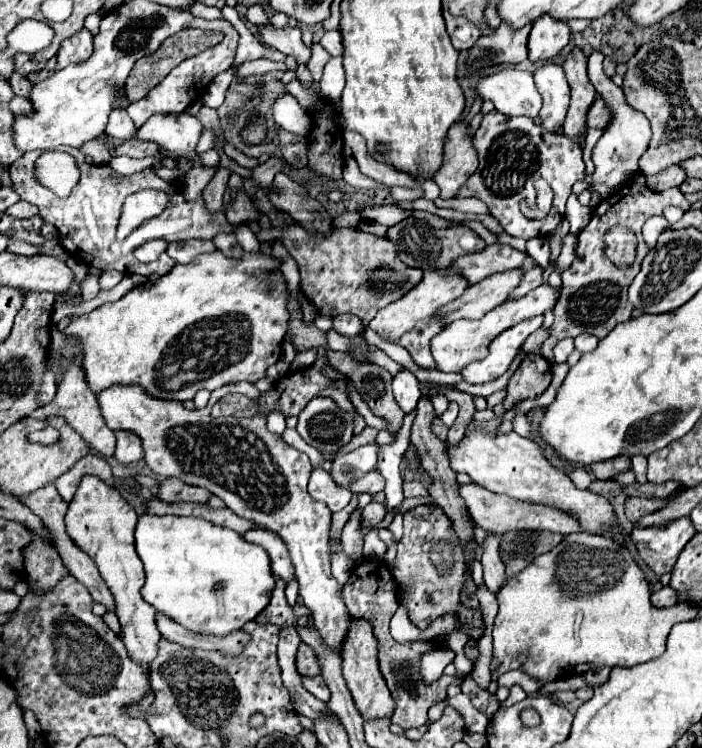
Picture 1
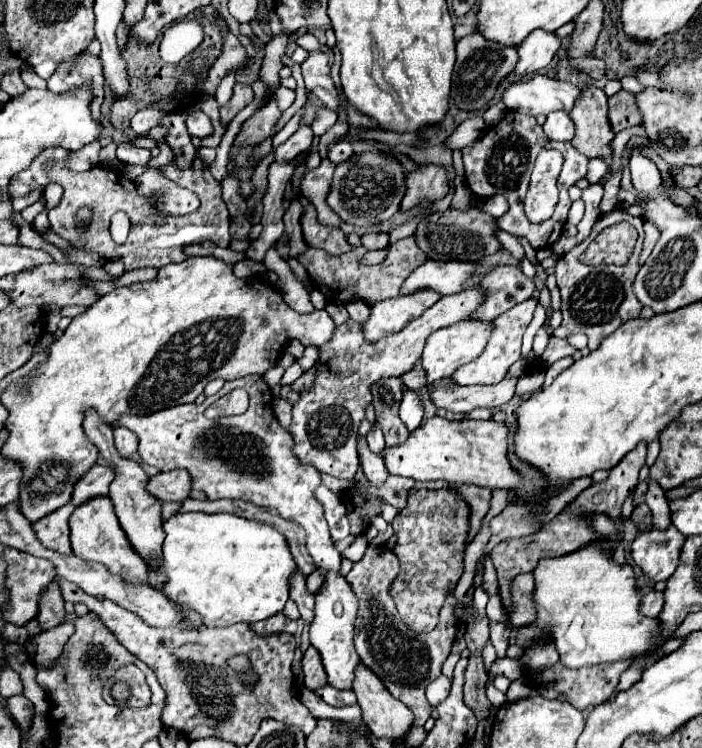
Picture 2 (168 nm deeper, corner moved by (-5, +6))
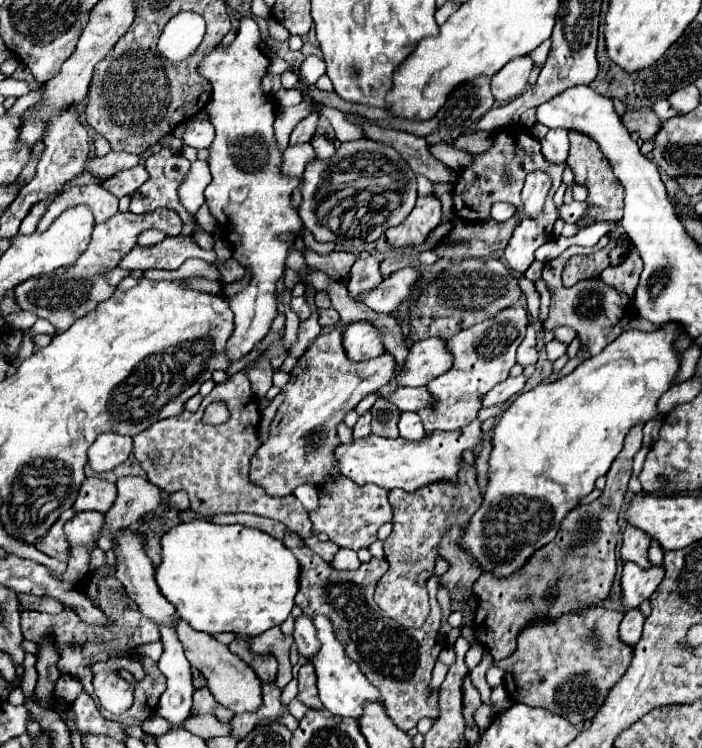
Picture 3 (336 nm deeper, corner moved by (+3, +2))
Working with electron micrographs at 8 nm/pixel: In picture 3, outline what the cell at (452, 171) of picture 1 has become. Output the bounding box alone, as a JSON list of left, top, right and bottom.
[384,195,442,247]

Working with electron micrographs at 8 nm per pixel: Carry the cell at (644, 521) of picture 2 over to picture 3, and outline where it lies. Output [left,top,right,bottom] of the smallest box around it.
[620,525,650,567]

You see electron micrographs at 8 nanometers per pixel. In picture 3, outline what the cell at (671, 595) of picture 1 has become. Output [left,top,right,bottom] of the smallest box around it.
[620,609,646,645]

